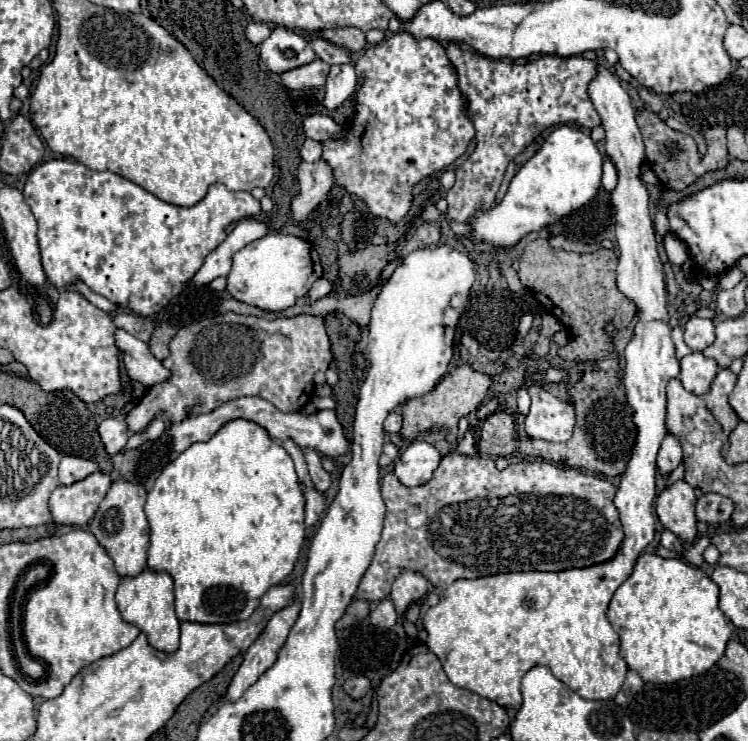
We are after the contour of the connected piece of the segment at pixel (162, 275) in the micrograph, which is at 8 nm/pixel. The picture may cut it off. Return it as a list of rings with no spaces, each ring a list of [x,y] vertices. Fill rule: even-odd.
[[[68,158],[48,160],[36,166],[24,184],[24,198],[38,222],[40,254],[48,282],[56,288],[68,288],[80,280],[92,292],[122,308],[134,310],[140,316],[158,314],[186,288],[192,274],[196,274],[204,264],[204,258],[224,242],[224,230],[230,224],[244,218],[258,218],[262,214],[260,200],[250,192],[232,192],[224,184],[212,184],[198,204],[180,208],[162,202],[154,194],[114,172],[94,172],[82,162]]]

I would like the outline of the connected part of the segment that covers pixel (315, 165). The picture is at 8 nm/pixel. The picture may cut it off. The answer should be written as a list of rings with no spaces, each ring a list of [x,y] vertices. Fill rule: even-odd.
[[[324,160],[302,162],[296,176],[300,182],[300,196],[294,198],[290,214],[294,220],[306,220],[334,186],[332,166],[328,166]]]

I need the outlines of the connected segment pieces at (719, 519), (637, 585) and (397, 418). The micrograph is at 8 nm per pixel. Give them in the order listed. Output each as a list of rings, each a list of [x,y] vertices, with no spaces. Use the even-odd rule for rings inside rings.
[[[704,494],[696,504],[696,518],[704,524],[722,524],[732,516],[732,500],[720,494]]]
[[[648,552],[638,558],[632,576],[614,592],[606,616],[620,634],[620,656],[626,660],[628,668],[636,670],[644,682],[652,684],[676,684],[706,672],[722,658],[732,634],[728,618],[718,608],[718,586],[700,568],[694,568],[680,558],[664,560]]]
[[[390,412],[388,418],[384,420],[384,430],[388,434],[398,434],[402,428],[402,414],[400,412]]]

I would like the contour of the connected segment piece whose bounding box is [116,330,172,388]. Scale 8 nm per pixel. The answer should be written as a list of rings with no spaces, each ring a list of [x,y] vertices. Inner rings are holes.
[[[118,330],[116,332],[116,346],[122,350],[124,354],[124,364],[128,370],[128,376],[140,384],[144,384],[146,388],[152,388],[164,380],[170,378],[170,370],[154,358],[154,354],[150,352],[148,344],[138,340],[136,336]]]

